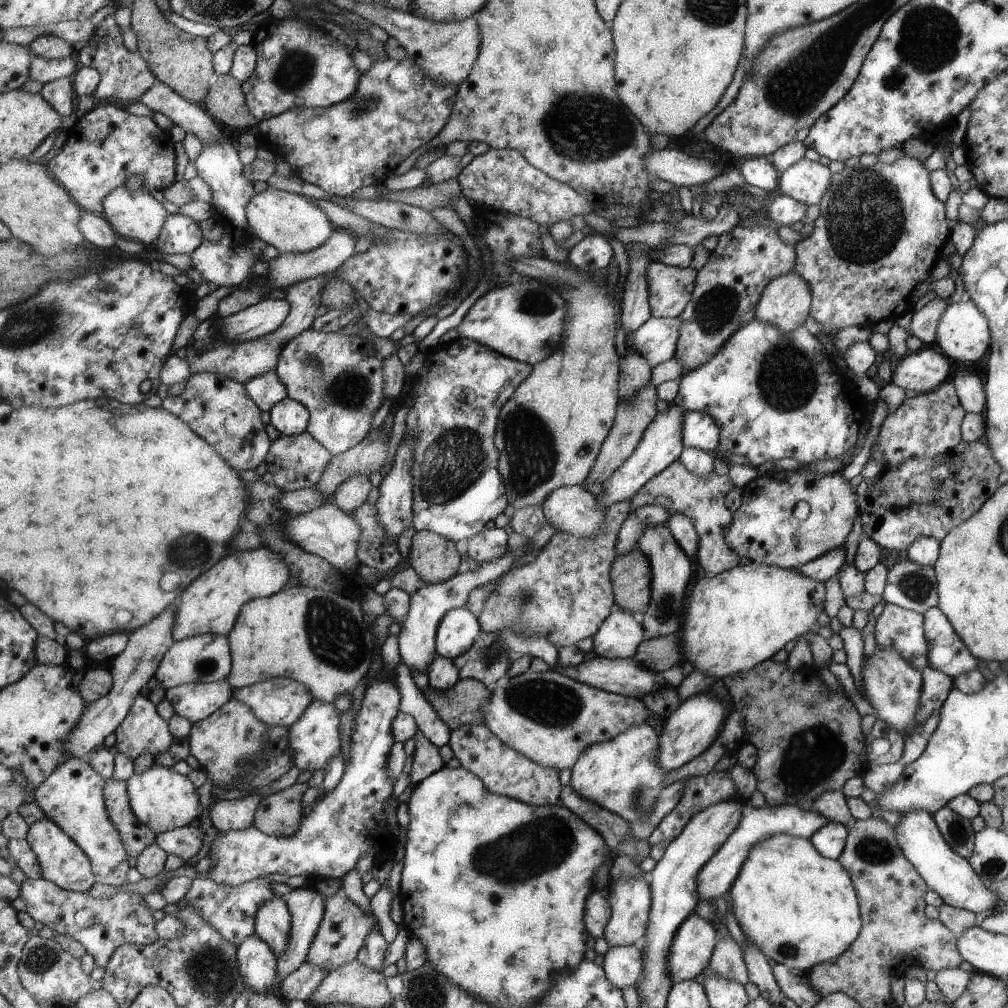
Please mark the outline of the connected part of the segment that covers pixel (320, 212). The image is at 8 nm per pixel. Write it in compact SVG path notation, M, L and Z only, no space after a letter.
M268 187L266 191L255 194L248 204L248 222L255 236L279 250L280 253L306 253L325 244L336 230L329 215L320 207L317 200L297 193L276 190Z

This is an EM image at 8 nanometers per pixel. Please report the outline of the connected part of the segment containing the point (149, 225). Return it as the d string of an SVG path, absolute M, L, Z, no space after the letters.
M121 185L104 198L103 216L119 235L145 245L157 242L169 215L162 202L157 202L149 192L130 191L127 185Z

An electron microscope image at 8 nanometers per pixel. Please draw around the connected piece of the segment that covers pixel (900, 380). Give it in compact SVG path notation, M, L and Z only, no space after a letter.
M923 346L900 358L892 370L889 382L903 390L929 392L947 380L950 369L949 358L945 354L935 347Z

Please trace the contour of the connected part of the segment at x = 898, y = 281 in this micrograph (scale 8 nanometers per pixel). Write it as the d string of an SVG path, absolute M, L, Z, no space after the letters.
M904 156L896 160L890 165L885 165L879 161L871 168L855 168L855 170L843 169L841 172L832 173L831 183L829 183L828 190L821 196L819 202L819 216L813 222L812 232L800 239L794 245L794 265L792 271L799 275L805 282L807 282L810 292L812 293L812 307L809 311L809 316L818 322L822 327L821 331L827 336L832 336L841 328L845 326L857 326L859 328L871 328L876 323L881 321L894 320L900 314L913 311L914 303L927 292L935 294L936 297L947 299L949 294L955 290L953 288L953 280L949 277L932 280L930 271L935 264L939 248L945 244L947 236L949 236L949 223L945 214L943 214L943 204L937 200L930 180L928 170L923 166L923 162Z

